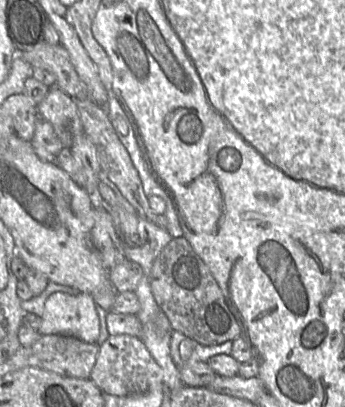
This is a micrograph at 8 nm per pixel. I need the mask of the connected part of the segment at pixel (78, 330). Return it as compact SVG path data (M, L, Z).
M63 292L53 293L45 302L41 335L69 335L86 343L96 343L100 332L100 320L92 295Z

